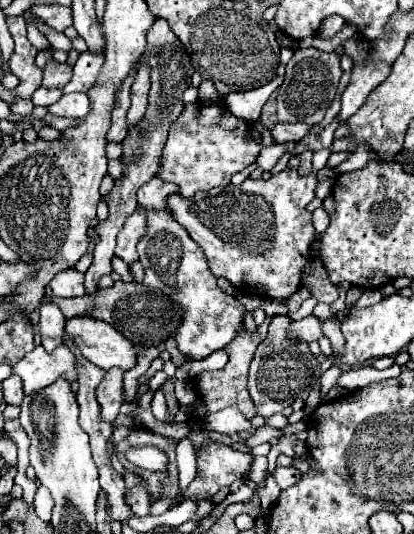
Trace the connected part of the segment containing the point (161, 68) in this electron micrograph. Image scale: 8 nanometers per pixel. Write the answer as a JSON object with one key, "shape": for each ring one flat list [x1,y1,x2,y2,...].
{"shape":[[156,18,154,26,148,30,148,44,146,44,146,52,142,56,150,68,152,68,152,88,150,88,150,96,148,96,148,108,144,118,140,120,140,124,130,126,126,138,122,140,122,176,118,180,114,180,114,188,110,190,110,194,106,196,106,204,110,208,110,216,96,224,96,234,100,236,100,242,94,246,94,260,86,272,86,294,92,294,98,290,98,280,104,274,112,272,112,264,110,260,114,258,114,248,116,248,116,236,124,224,124,220,138,208,136,202,136,192,142,184,146,184,148,180,154,178,154,174,160,168,160,156,162,156,162,148,166,144,168,138,168,128,170,124,180,116,184,102,182,102,182,94,184,90,190,86,190,78,194,74,192,62,188,60,188,54,184,50,184,46,180,44,180,40,174,36,174,32,168,28,166,20]]}

